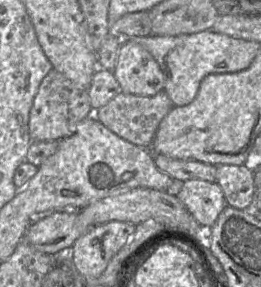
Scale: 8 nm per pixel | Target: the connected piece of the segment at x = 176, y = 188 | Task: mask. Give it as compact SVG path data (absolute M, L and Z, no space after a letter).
M190 179L175 182L171 192L203 228L210 228L227 206L223 191L216 181Z

